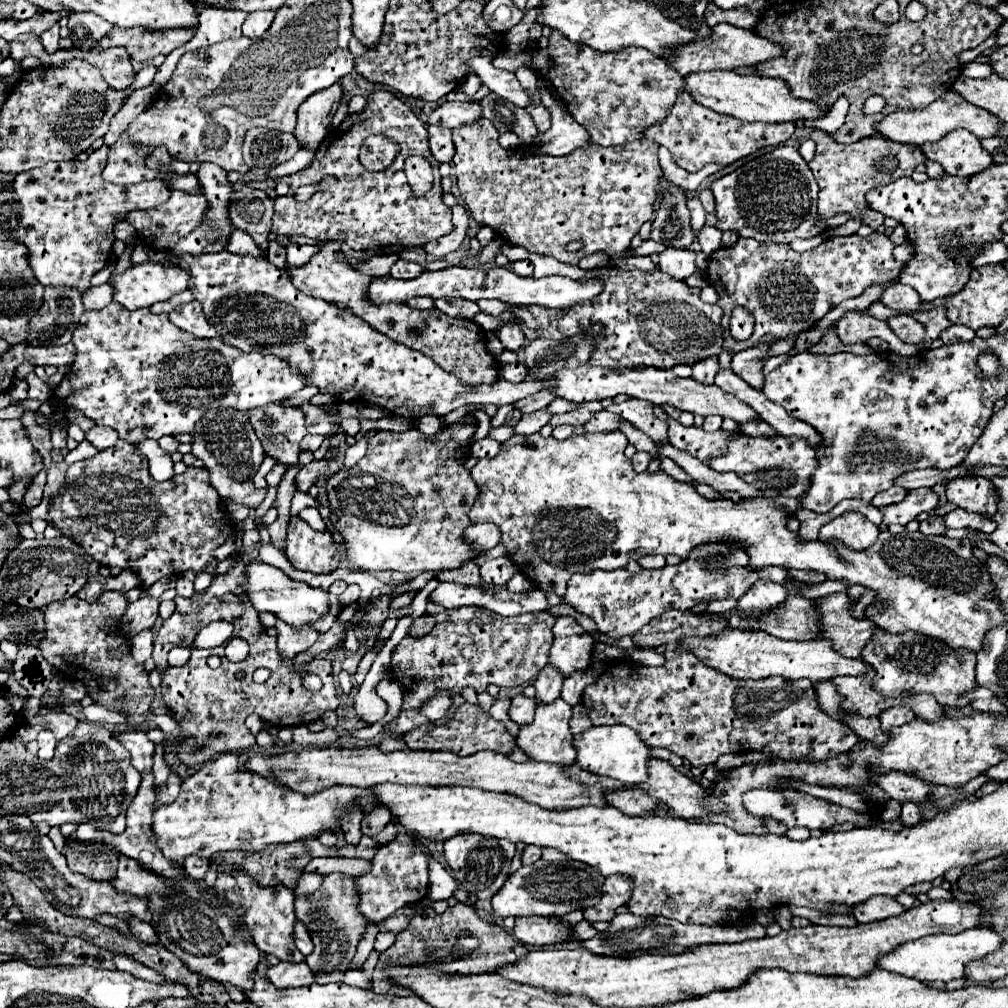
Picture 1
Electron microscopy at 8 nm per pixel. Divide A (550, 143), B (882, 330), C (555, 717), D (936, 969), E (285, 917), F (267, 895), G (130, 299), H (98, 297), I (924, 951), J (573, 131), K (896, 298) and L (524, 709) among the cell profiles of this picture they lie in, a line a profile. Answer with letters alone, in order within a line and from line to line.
A J
B
C
D I
E F
G
H
K
L

